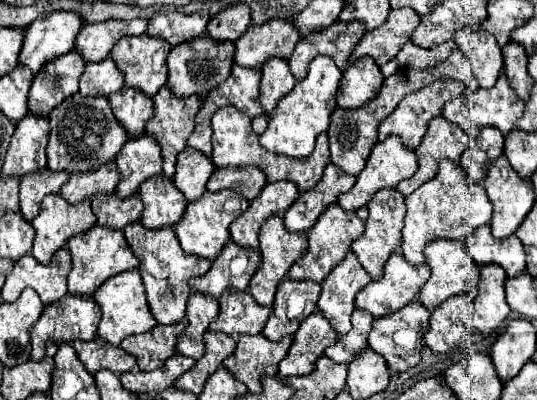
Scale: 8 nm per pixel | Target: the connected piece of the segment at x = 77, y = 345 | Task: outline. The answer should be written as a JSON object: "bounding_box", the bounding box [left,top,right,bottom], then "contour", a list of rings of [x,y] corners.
{"bounding_box":[72,338,136,374],"contour":[[[96,338],[96,340],[90,340],[90,342],[84,342],[84,340],[74,340],[72,342],[78,358],[82,360],[82,364],[86,366],[86,370],[90,374],[98,372],[100,368],[106,368],[106,370],[112,370],[114,374],[122,374],[122,372],[128,372],[136,366],[136,360],[134,356],[126,354],[122,348],[118,346],[110,346],[106,344],[104,340]]]}

